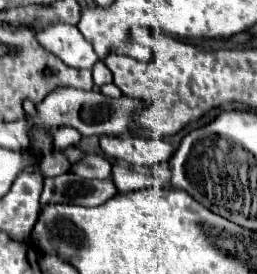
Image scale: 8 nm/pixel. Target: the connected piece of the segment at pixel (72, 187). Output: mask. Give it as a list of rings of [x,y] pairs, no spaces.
[[[66,172],[54,178],[44,178],[40,204],[46,206],[50,202],[64,202],[64,204],[70,202],[80,206],[98,206],[116,194],[118,188],[114,186],[112,178],[84,180],[84,178],[76,178],[76,174],[72,172]]]

